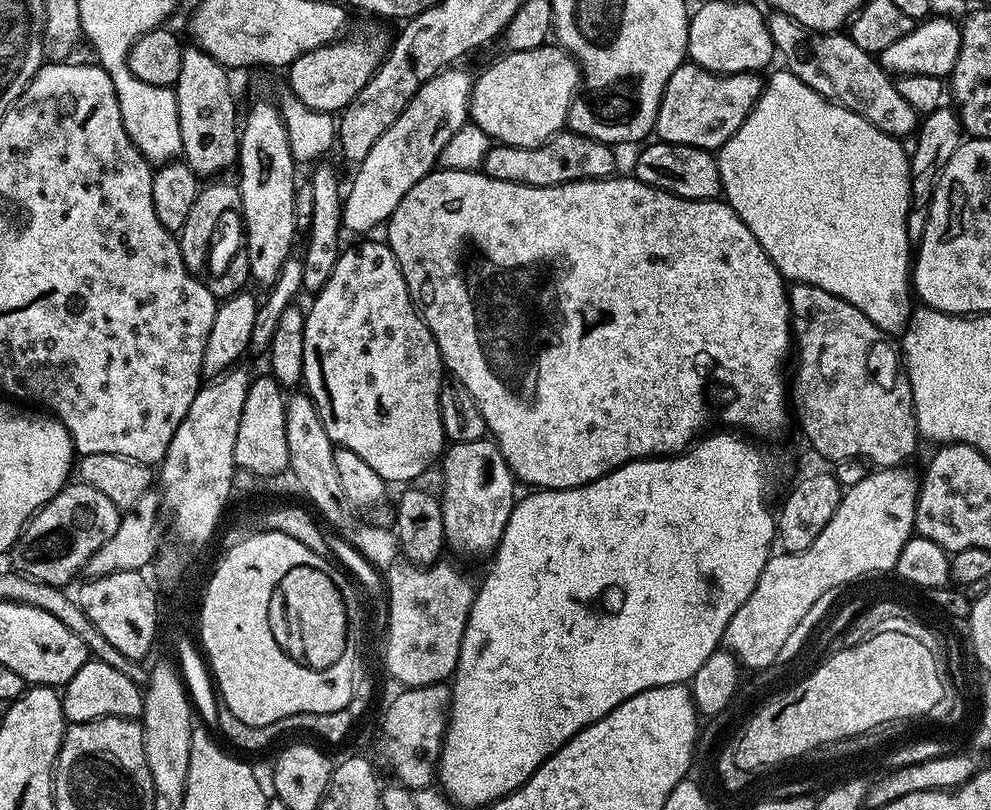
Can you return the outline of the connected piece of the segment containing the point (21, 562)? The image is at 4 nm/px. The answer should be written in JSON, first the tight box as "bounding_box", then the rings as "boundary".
{"bounding_box":[14,482,121,586],"boundary":[[[83,482],[69,483],[53,500],[40,507],[20,531],[14,545],[15,567],[38,582],[68,586],[85,562],[105,542],[114,538],[121,515],[121,509],[94,486]]]}

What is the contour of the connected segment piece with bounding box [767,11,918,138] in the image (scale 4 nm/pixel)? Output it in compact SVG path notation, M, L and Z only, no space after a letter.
M773 11L771 15L767 17L767 21L776 47L776 56L784 59L783 67L794 74L794 78L806 82L810 90L831 100L833 104L841 104L843 108L866 118L866 122L888 136L900 138L917 127L918 114L910 106L910 102L906 102L906 98L898 94L893 77L884 71L873 53L862 50L862 46L855 44L851 35L841 34L839 31L827 34L815 32L781 12Z

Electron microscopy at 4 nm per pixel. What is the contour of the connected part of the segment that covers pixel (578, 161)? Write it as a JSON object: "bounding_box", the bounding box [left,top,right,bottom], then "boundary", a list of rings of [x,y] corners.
{"bounding_box":[482,130,617,188],"boundary":[[[571,130],[561,131],[546,144],[537,148],[515,148],[497,143],[489,147],[482,165],[484,175],[501,180],[545,188],[555,184],[568,184],[571,180],[607,180],[617,171],[613,145],[603,144],[589,136]]]}

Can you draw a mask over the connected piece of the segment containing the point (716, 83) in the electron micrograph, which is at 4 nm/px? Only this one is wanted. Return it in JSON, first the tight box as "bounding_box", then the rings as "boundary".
{"bounding_box":[655,62,762,150],"boundary":[[[685,62],[670,74],[656,119],[655,135],[665,144],[685,144],[718,150],[738,131],[754,110],[762,91],[761,77],[754,72],[722,76]]]}

